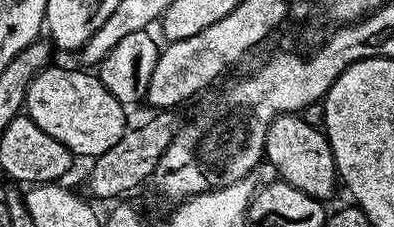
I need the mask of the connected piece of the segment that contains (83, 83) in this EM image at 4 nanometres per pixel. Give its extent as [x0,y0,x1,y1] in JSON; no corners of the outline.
[26,66,128,158]

